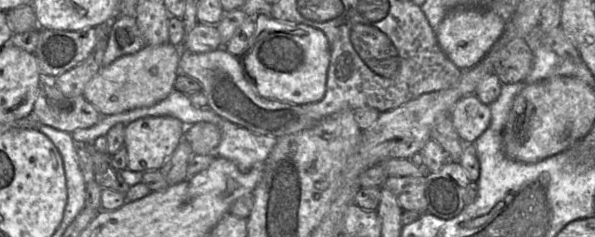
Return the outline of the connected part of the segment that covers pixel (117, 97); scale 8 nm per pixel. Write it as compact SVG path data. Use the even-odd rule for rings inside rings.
M166 43L144 46L134 54L124 55L107 66L87 83L83 96L104 115L113 115L137 108L149 107L164 100L175 88L179 75L180 46Z

